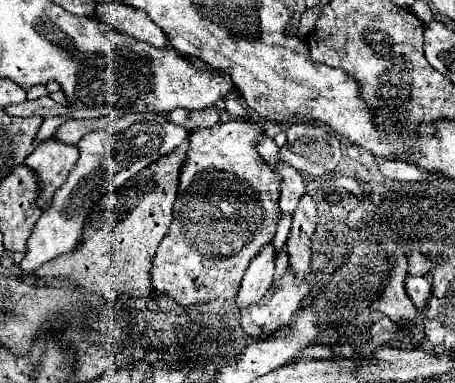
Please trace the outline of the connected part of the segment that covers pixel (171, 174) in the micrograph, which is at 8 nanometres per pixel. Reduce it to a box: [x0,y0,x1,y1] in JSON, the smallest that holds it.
[34,141,188,297]

